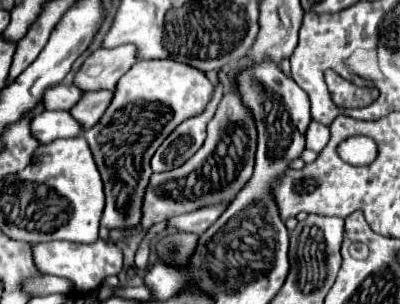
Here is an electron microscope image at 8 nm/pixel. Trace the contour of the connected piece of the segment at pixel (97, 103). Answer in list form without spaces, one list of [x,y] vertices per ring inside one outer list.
[[[99,90],[99,92],[87,92],[81,96],[81,100],[69,110],[69,114],[83,126],[83,130],[89,130],[107,110],[109,102],[113,98],[113,92]]]

